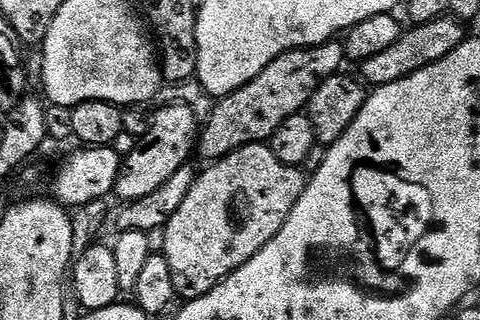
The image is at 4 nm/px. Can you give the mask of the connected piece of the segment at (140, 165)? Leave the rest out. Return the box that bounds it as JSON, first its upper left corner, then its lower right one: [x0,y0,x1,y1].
[115,104,198,203]

